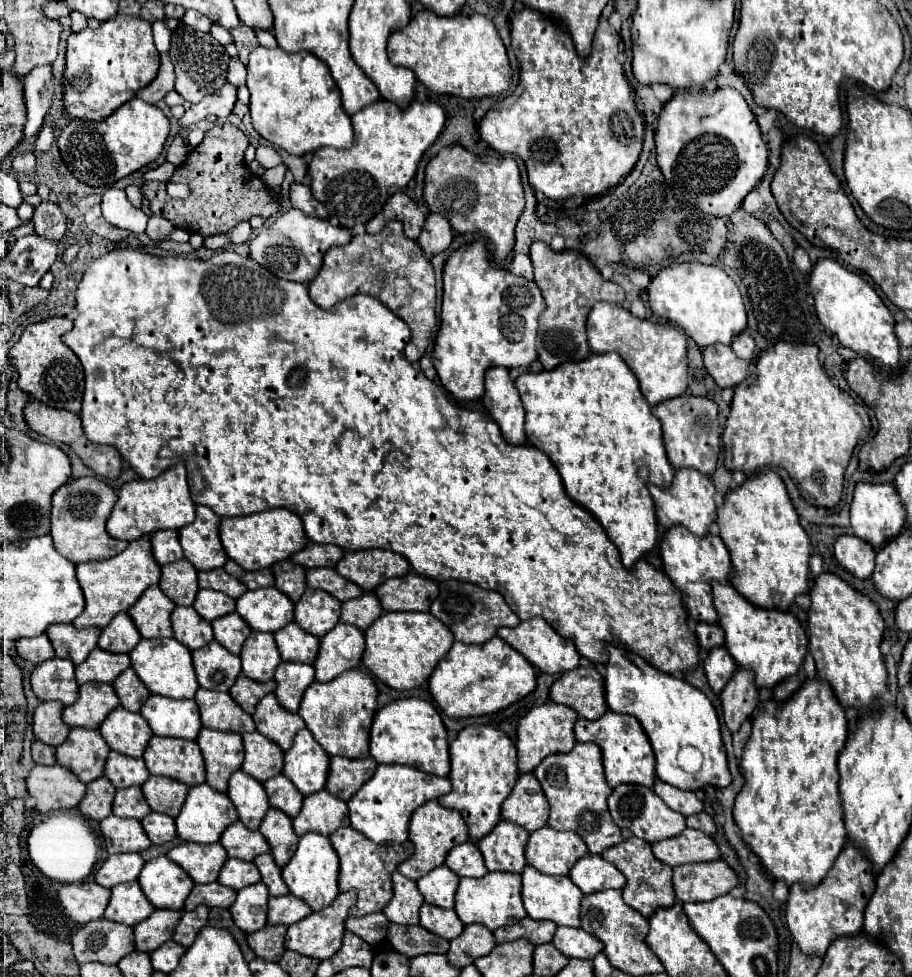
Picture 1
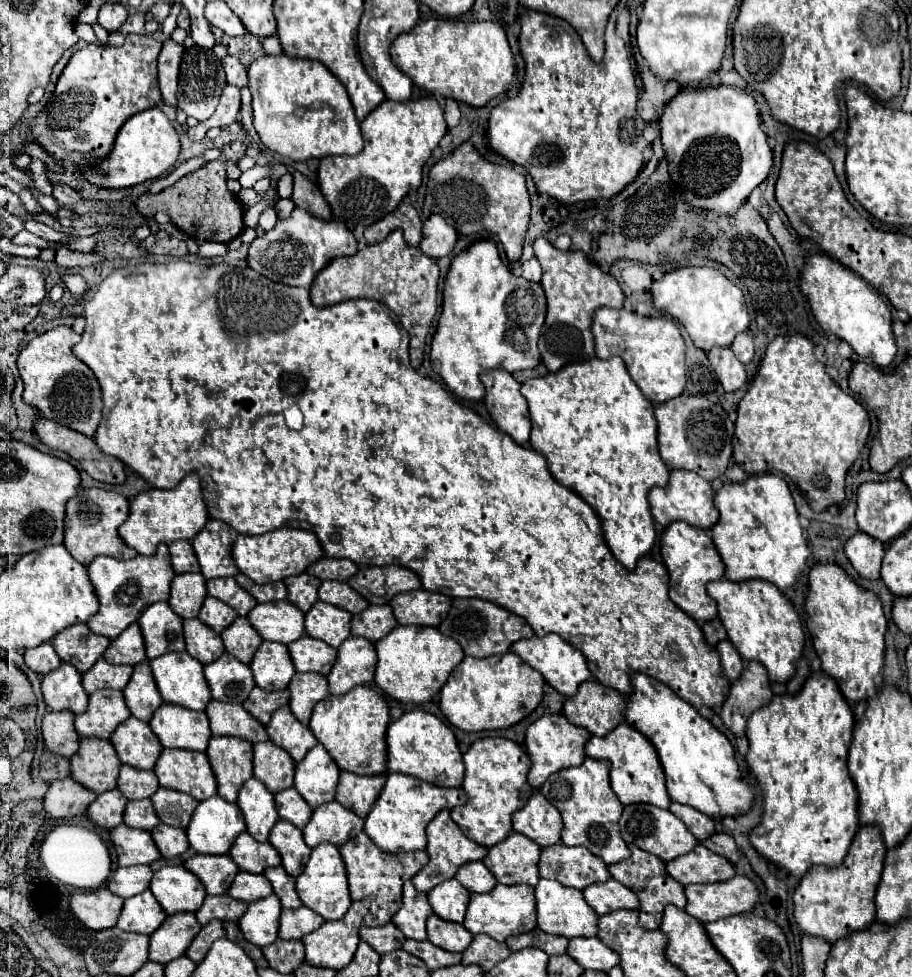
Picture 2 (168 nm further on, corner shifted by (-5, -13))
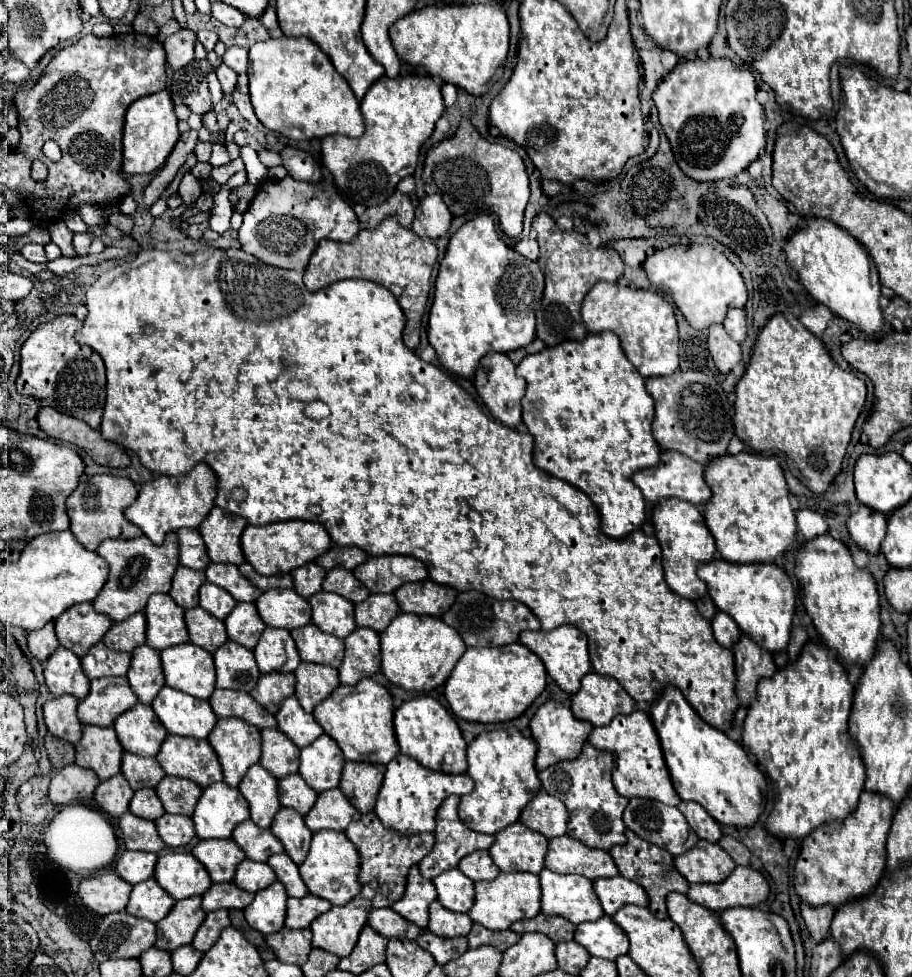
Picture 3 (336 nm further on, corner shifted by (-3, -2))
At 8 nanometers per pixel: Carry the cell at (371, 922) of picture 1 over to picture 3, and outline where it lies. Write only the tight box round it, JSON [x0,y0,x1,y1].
[368,909,424,939]

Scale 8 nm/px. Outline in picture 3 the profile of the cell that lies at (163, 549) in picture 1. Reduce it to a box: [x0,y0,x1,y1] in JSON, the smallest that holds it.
[178,529,210,571]

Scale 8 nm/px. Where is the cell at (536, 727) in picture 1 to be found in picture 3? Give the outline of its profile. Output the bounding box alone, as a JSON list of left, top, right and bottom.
[530,701,594,771]

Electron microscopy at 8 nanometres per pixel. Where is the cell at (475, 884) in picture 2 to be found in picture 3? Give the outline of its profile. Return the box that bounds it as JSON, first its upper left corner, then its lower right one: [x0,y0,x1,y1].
[458,851,500,881]

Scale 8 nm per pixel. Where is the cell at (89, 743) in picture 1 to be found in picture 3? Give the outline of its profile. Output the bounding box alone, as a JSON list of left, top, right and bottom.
[76,725,122,781]

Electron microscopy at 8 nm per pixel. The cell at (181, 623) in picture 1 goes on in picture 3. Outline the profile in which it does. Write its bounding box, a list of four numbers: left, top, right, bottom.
[186,607,226,653]

